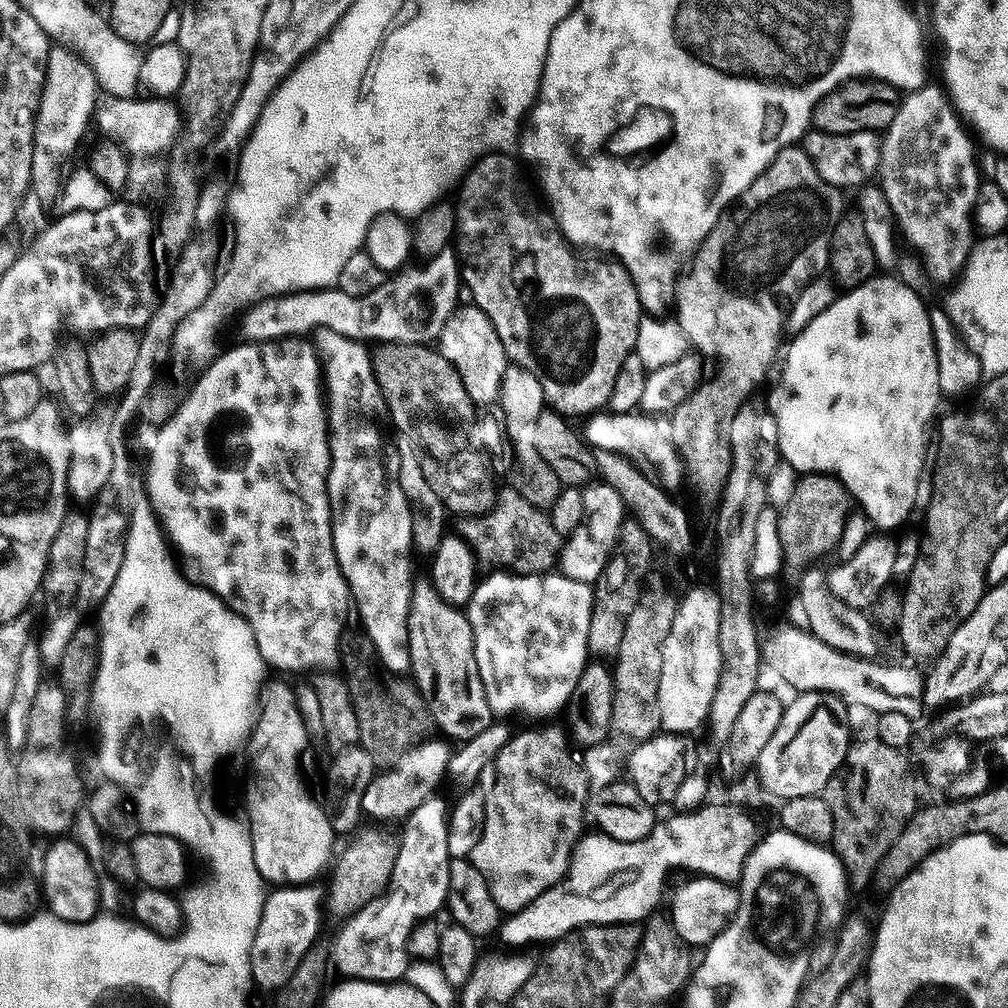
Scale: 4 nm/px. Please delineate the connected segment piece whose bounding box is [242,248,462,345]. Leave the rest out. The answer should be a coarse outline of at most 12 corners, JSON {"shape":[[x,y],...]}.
{"shape":[[435,253],[368,296],[331,288],[259,300],[243,337],[328,328],[431,343],[455,312],[457,255]]}

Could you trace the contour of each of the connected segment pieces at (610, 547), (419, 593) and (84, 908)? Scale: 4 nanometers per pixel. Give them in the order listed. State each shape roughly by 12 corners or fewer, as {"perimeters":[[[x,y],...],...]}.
{"perimeters":[[[605,482],[583,489],[583,523],[563,541],[559,575],[595,585],[626,509]],[[412,585],[411,679],[456,742],[494,723],[468,617]],[[56,838],[42,856],[42,896],[72,924],[96,919],[102,885],[85,845]]]}

